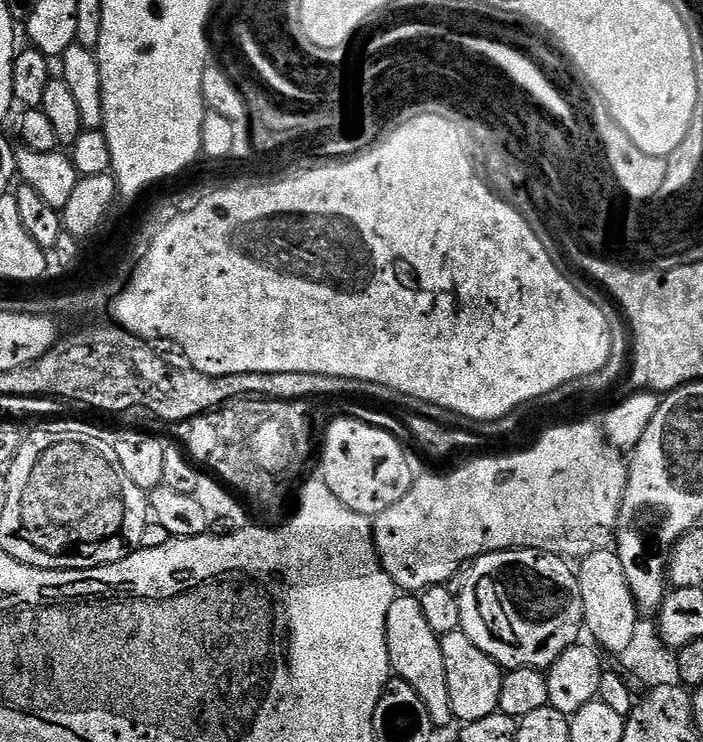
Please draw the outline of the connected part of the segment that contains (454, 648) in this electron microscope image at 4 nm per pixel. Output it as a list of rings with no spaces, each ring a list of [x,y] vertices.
[[[462,631],[442,636],[440,645],[453,717],[465,724],[496,712],[499,709],[504,681],[504,672],[500,665],[484,654]]]

